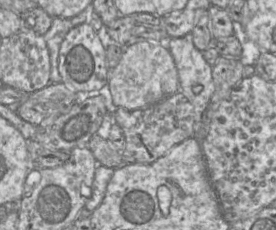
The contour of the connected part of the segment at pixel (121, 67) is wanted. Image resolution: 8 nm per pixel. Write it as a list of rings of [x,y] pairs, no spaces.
[[[137,41],[124,47],[118,65],[109,70],[107,82],[116,107],[138,110],[154,105],[180,91],[180,82],[174,59],[164,44]]]

